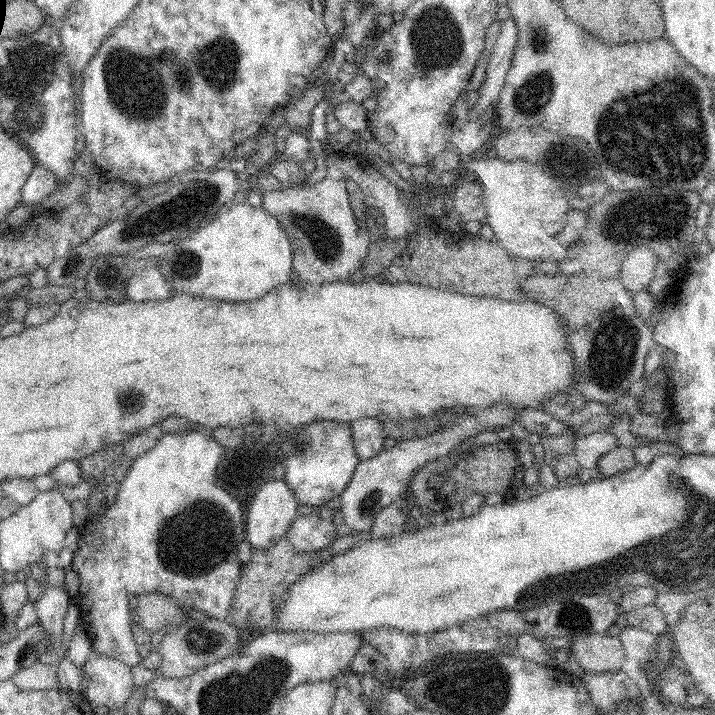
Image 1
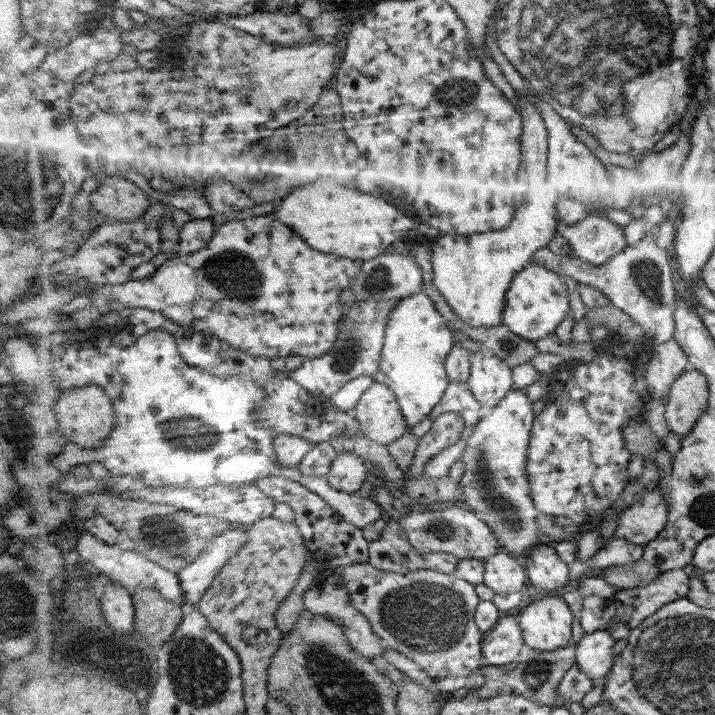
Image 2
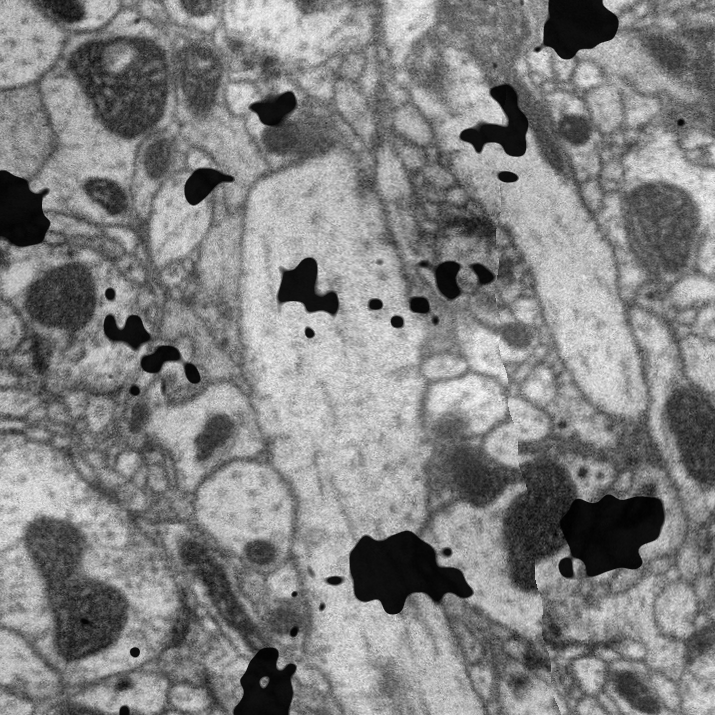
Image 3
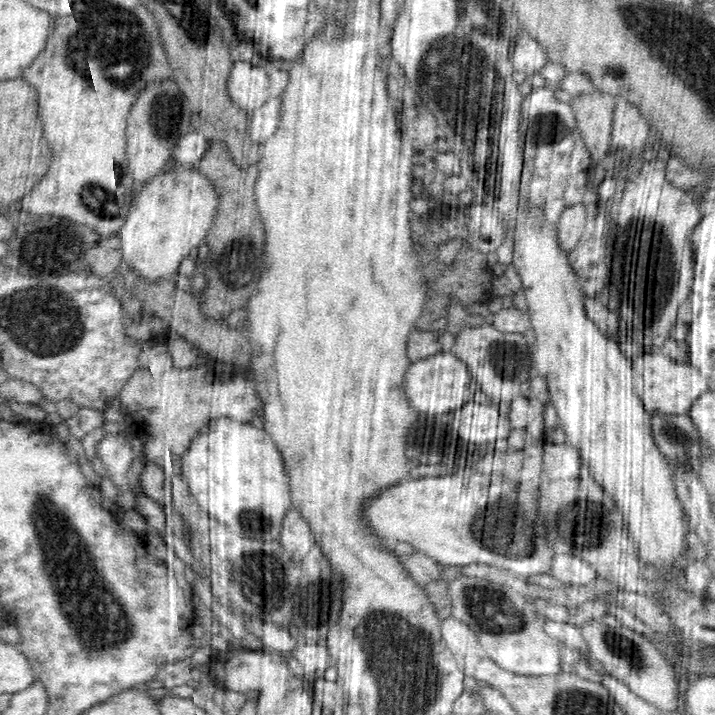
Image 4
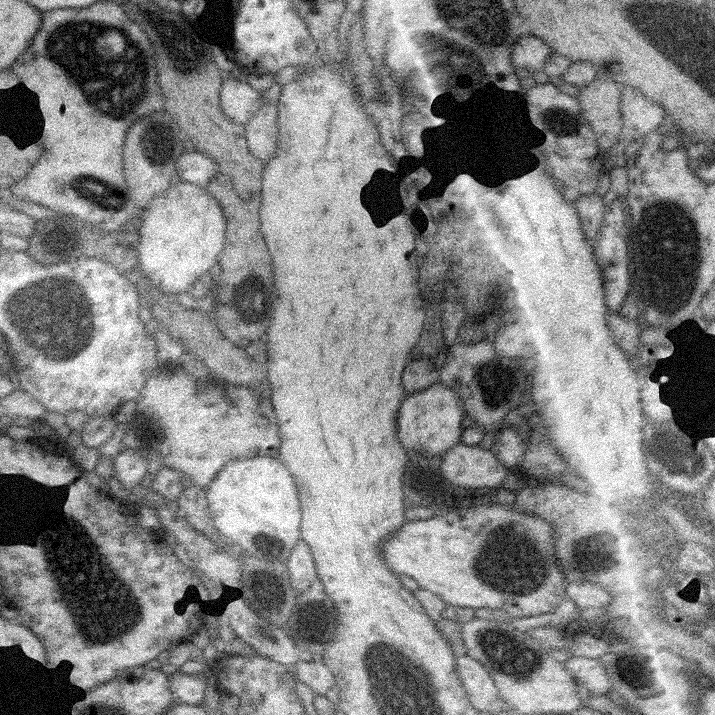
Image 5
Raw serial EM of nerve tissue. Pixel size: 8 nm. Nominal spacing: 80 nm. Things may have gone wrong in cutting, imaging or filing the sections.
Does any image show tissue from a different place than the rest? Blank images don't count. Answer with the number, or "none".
2

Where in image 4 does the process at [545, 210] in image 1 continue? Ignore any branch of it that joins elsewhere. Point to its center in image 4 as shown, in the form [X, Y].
[173, 215]

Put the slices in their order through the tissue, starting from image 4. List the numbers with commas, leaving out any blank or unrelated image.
4, 5, 3, 1

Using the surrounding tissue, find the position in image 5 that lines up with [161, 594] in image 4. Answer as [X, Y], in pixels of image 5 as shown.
[163, 580]

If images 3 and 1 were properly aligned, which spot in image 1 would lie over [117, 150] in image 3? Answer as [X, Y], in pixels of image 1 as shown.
[584, 112]

